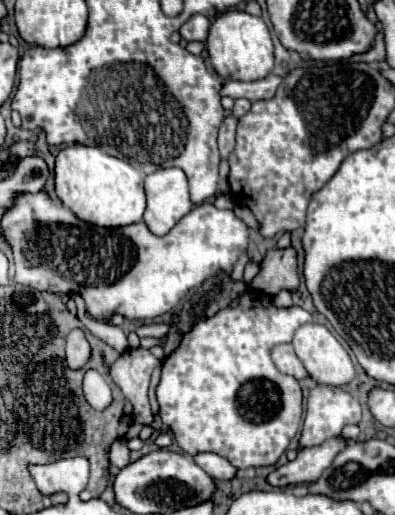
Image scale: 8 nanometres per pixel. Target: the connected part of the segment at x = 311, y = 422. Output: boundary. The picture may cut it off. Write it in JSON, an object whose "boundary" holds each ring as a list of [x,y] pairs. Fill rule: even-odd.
{"boundary":[[[316,385],[308,395],[306,419],[300,443],[302,447],[320,445],[338,437],[344,425],[358,425],[362,407],[358,401],[340,387]]]}

